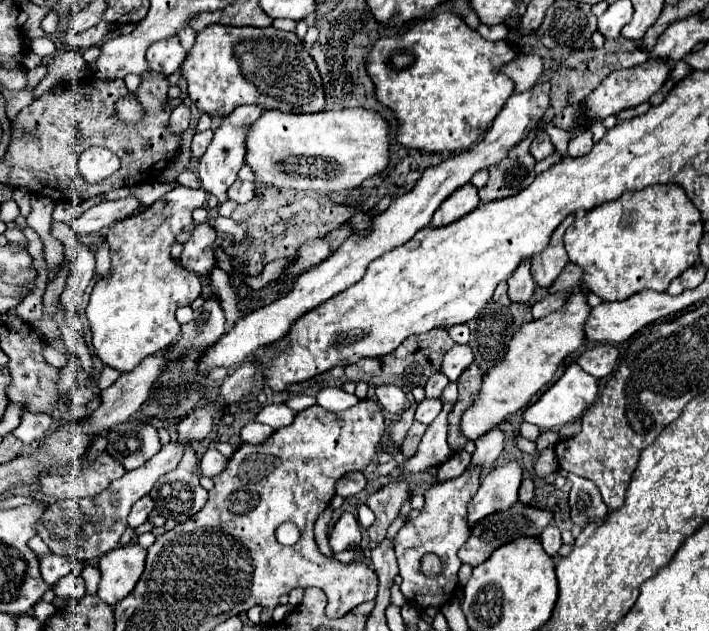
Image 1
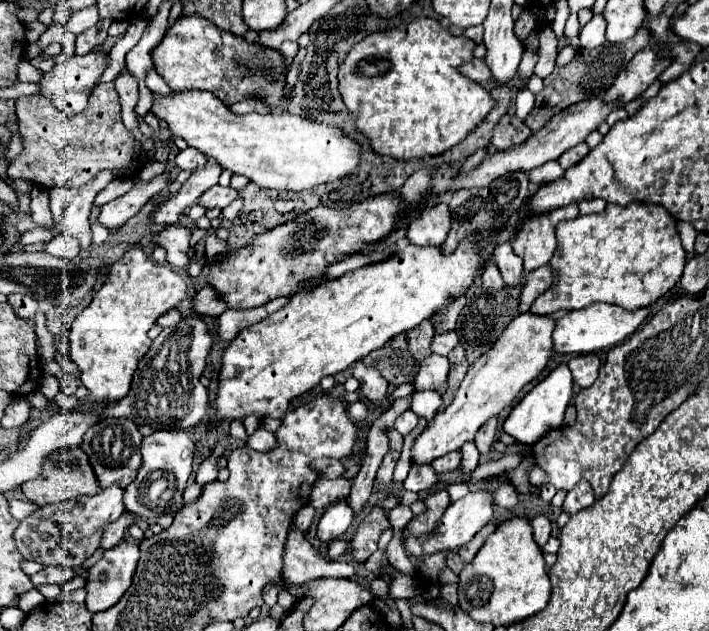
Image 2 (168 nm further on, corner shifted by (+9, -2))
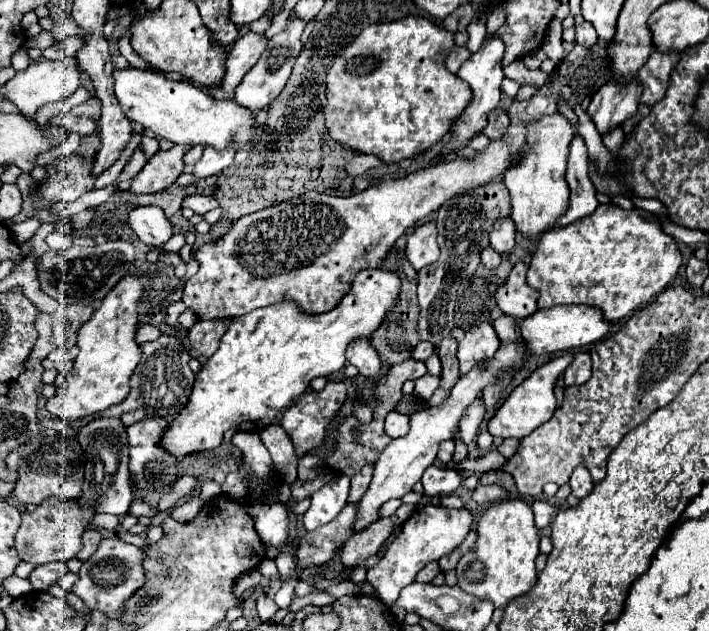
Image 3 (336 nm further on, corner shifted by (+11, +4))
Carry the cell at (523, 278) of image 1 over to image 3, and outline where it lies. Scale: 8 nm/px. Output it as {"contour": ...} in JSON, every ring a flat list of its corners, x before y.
{"contour":[[498,218,490,230,490,246,498,250,502,256,506,256,514,248,514,236,516,226,512,218]]}

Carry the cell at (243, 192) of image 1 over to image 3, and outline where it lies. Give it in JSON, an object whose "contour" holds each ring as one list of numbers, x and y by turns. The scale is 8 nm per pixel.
{"contour":[[192,194,184,200,184,206,192,208,194,214,204,216,208,210,214,210,218,206,218,202,212,196,202,196,202,194]]}

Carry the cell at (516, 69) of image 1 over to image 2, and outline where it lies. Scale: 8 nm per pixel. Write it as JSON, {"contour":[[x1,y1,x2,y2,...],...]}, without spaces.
{"contour":[[474,58,472,62,464,64,464,66,460,68,460,72,466,74,468,78,472,78,474,82,486,86,486,88,494,88,494,86,496,86,494,76,492,76,492,72,490,72,490,68,488,68,488,64,486,64,484,58]]}

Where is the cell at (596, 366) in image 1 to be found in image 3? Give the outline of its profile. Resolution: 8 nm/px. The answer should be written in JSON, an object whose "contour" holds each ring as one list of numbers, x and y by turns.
{"contour":[[576,352,574,362,564,370,564,384,566,386,578,386,588,382,592,374,592,362,590,362,590,354,588,352]]}

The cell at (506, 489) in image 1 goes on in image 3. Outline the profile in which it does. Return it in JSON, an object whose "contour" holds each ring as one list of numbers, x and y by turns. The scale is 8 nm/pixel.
{"contour":[[418,506,414,510,414,514,402,524,400,534,394,538,394,542,390,544,386,556,368,570,368,582,374,586,376,596,386,604,392,606,398,596,400,590,408,584,414,582,416,574,432,560,438,560,446,554,450,554,456,546,460,546,460,542,466,538,466,534,470,532,470,524,472,524,472,514,462,508,462,510,452,510,452,508,444,508,444,506]]}

